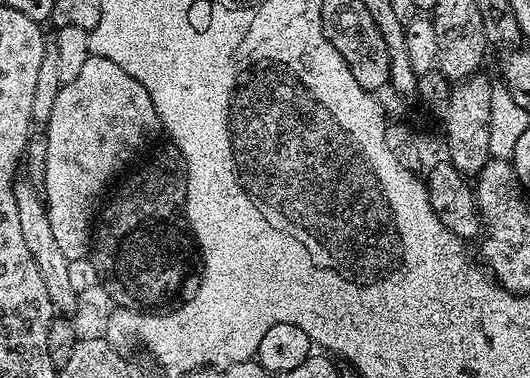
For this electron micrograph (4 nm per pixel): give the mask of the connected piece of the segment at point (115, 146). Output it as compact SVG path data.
M88 56L85 66L81 66L80 72L77 73L77 78L60 87L57 102L53 102L53 114L49 114L45 125L48 136L48 162L45 165L42 195L45 197L49 214L49 226L53 226L57 246L67 260L78 262L88 259L93 221L97 216L99 195L103 196L107 192L107 176L116 173L117 168L126 166L123 160L127 160L131 152L138 150L139 144L145 143L148 134L153 134L154 124L155 112L151 112L151 100L143 96L143 88L139 88L135 80L127 80L127 76L123 76L123 72L119 72L116 64L109 62L109 58Z

